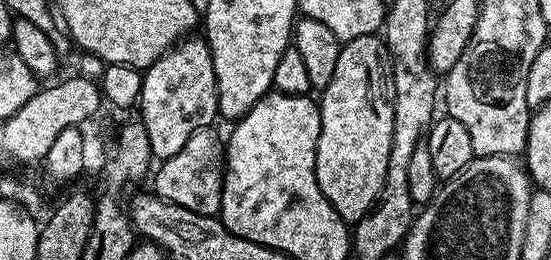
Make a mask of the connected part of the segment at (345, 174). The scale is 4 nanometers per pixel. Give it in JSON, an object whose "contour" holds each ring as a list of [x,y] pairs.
{"contour":[[[377,33],[357,36],[352,41],[345,43],[340,52],[340,60],[336,60],[336,73],[332,75],[332,80],[326,85],[325,90],[320,94],[320,109],[322,111],[322,131],[318,137],[318,147],[316,148],[316,180],[320,184],[320,192],[332,204],[332,208],[338,217],[347,224],[359,222],[368,211],[374,207],[378,200],[378,193],[384,184],[384,176],[388,172],[388,152],[392,148],[392,120],[394,119],[394,75],[390,68],[390,53],[386,51],[386,43]]]}

